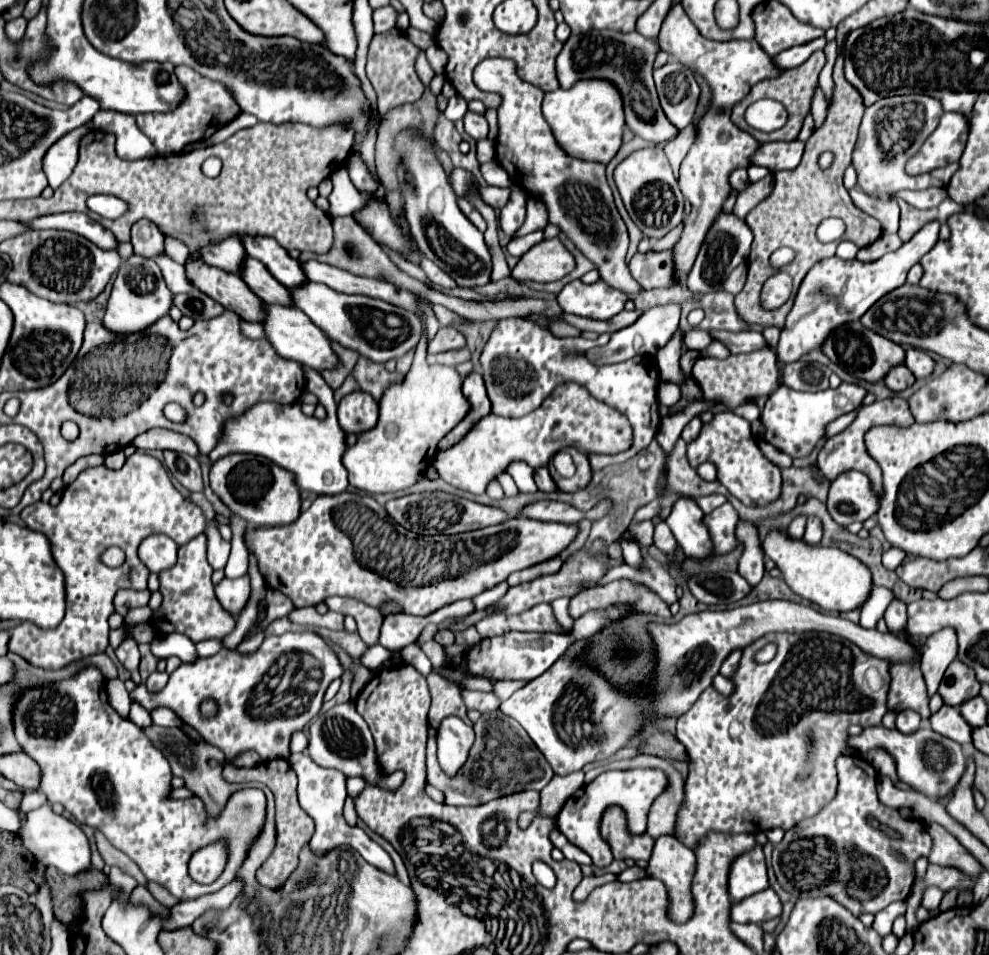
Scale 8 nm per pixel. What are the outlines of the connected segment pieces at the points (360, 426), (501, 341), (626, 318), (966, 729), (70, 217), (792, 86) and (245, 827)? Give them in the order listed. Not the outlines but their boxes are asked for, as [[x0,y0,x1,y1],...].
[[338,391,378,433],[480,317,660,461],[562,309,642,333],[928,705,972,745],[24,213,116,249],[730,51,826,143],[12,665,266,901]]

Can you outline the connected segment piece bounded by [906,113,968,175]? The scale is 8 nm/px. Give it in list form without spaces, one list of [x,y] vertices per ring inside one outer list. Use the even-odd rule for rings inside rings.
[[[944,113],[936,131],[926,139],[920,151],[908,159],[906,173],[922,175],[932,169],[956,163],[964,151],[968,137],[968,123],[960,113]]]

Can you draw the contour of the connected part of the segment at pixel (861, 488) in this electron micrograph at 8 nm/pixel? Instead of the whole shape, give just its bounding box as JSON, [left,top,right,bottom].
[828,473,878,527]

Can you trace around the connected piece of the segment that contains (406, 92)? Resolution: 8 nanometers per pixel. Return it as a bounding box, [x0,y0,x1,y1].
[366,29,424,115]

